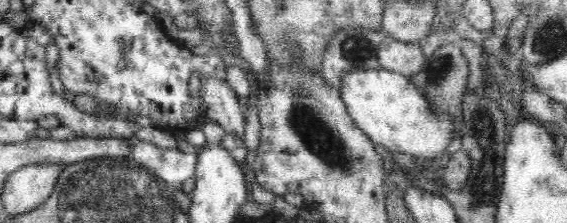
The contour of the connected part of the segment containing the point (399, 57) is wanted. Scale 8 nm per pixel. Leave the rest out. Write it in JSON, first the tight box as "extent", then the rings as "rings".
{"extent":[377,35,426,77],"rings":[[[389,35],[385,36],[377,49],[377,59],[381,68],[408,77],[421,71],[426,58],[418,43],[405,43]]]}

